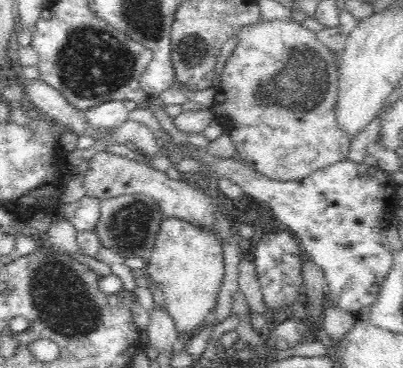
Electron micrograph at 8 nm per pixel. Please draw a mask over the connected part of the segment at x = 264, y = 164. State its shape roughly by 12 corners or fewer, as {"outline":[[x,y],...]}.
{"outline":[[293,19],[238,31],[212,110],[246,166],[348,160],[339,64]]}

